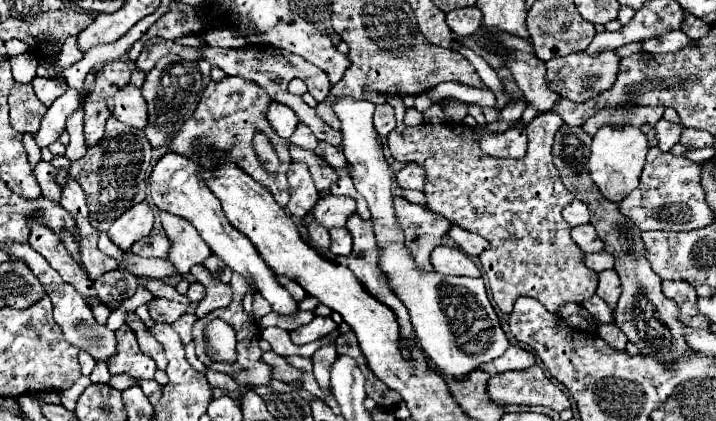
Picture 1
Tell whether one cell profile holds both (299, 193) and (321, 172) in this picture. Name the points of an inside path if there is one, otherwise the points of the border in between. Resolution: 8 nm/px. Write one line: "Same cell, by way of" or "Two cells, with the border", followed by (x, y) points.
Two cells, with the border (293, 162), (302, 162), (308, 166), (314, 185), (316, 186), (316, 189), (321, 193)

